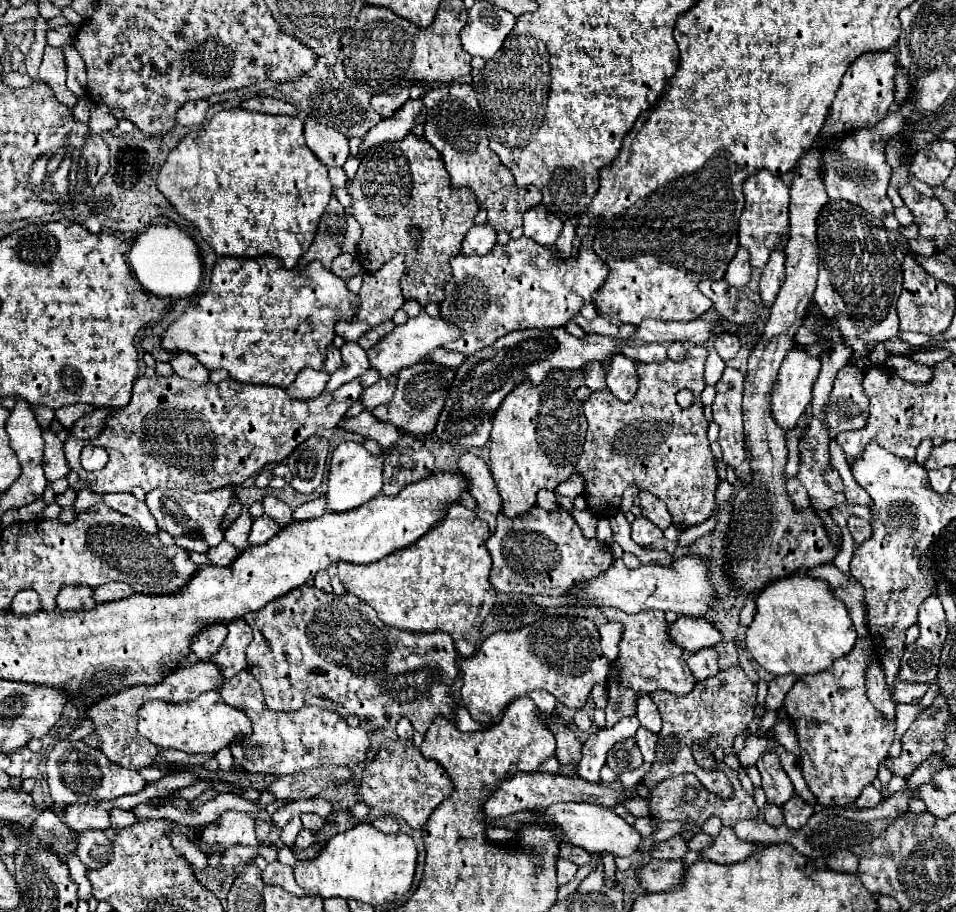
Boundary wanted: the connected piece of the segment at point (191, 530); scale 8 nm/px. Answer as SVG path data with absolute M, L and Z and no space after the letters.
M224 486L224 490L214 490L212 494L194 494L190 490L152 490L146 494L146 506L150 514L156 518L160 530L168 532L170 536L186 536L186 534L200 534L204 542L210 546L218 546L224 540L224 530L220 526L224 510L228 502L236 496L234 486Z

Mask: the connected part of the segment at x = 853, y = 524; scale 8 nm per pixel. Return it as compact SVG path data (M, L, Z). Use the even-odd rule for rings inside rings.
M858 516L848 518L848 530L850 530L852 538L856 540L856 544L862 544L864 540L868 540L872 536L870 524L864 518L858 518Z

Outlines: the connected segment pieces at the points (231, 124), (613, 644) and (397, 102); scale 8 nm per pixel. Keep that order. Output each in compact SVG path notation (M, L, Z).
M234 108L218 112L198 130L188 132L160 168L158 188L180 216L190 220L218 256L276 256L290 270L308 250L320 216L332 198L328 168L312 154L302 134L302 120Z
M606 622L598 630L600 630L600 636L602 636L600 638L602 640L602 652L610 662L614 662L618 658L618 642L622 638L624 626L618 624L618 622Z
M404 88L400 94L396 96L386 96L386 94L380 94L380 96L374 96L372 98L372 108L382 116L382 118L390 118L394 116L394 112L398 108L404 106L404 102L410 98L410 92Z

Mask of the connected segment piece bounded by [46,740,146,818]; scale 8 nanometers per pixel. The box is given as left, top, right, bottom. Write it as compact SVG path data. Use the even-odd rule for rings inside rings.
M60 740L54 750L48 754L46 762L46 772L48 772L48 786L50 786L50 796L54 800L52 810L62 818L64 808L68 804L76 802L92 802L92 800L112 800L118 796L126 794L136 794L146 786L146 780L128 768L116 766L100 754L100 750L90 748L86 742L66 742Z

